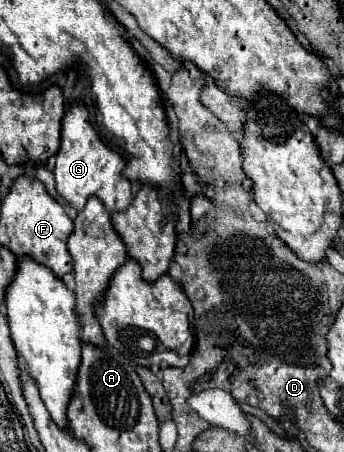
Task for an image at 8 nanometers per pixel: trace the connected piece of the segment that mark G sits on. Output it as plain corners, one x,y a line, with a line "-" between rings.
82,101
70,105
62,117
62,139
60,139
60,149
56,153
56,167
54,167
58,193
76,211
80,211
86,205
90,195
96,195
104,203
108,213
124,211
132,203
132,185
122,175
124,169
126,169
126,159
102,143
96,129
88,121
86,105

